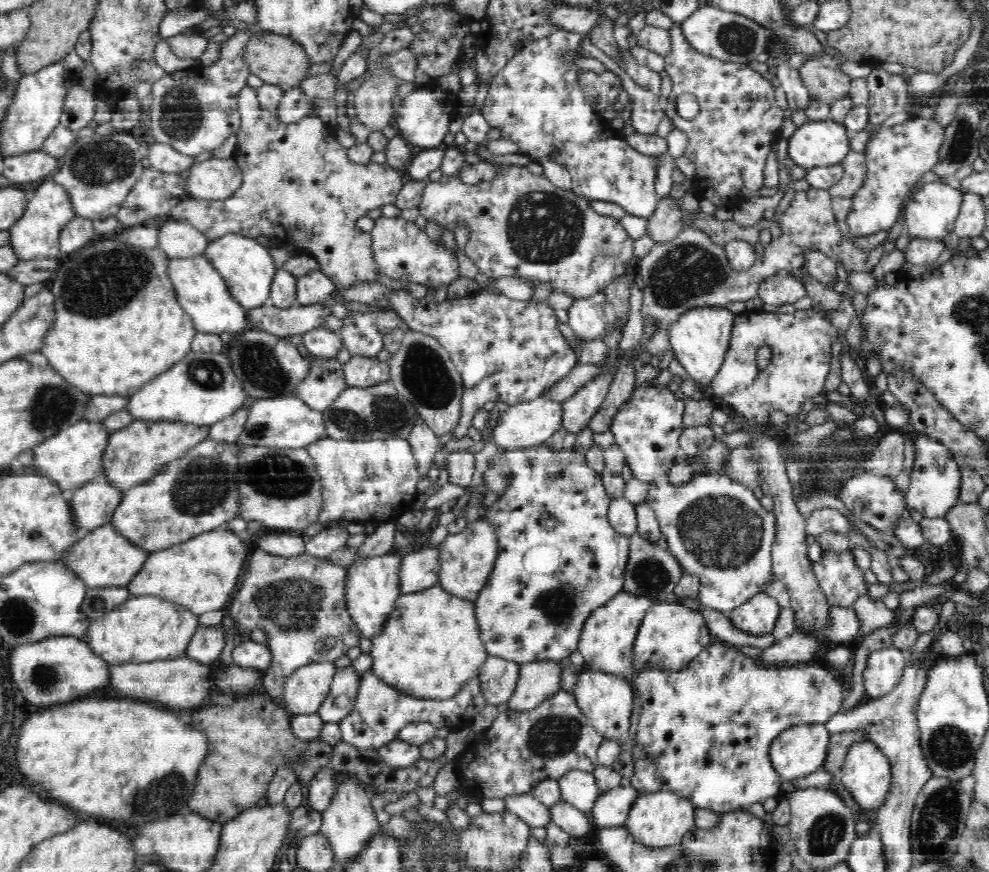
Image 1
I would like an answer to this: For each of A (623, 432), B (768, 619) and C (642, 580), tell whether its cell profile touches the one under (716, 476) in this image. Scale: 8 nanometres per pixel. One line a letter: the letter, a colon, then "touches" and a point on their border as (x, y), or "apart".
A: touches (657, 477)
B: touches (745, 602)
C: touches (675, 560)

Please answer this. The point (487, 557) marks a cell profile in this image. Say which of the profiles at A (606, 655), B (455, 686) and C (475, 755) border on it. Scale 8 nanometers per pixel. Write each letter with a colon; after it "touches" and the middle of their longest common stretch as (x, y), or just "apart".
A: apart
B: touches (454, 593)
C: apart

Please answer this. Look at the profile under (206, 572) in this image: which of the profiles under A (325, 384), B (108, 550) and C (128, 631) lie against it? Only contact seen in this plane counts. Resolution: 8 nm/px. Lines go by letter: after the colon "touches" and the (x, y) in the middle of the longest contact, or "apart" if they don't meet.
A: apart
B: touches (140, 569)
C: touches (169, 599)

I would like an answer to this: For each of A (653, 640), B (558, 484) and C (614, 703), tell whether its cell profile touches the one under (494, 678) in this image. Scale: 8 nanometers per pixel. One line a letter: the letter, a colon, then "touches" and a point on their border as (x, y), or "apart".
A: apart
B: touches (505, 658)
C: apart

